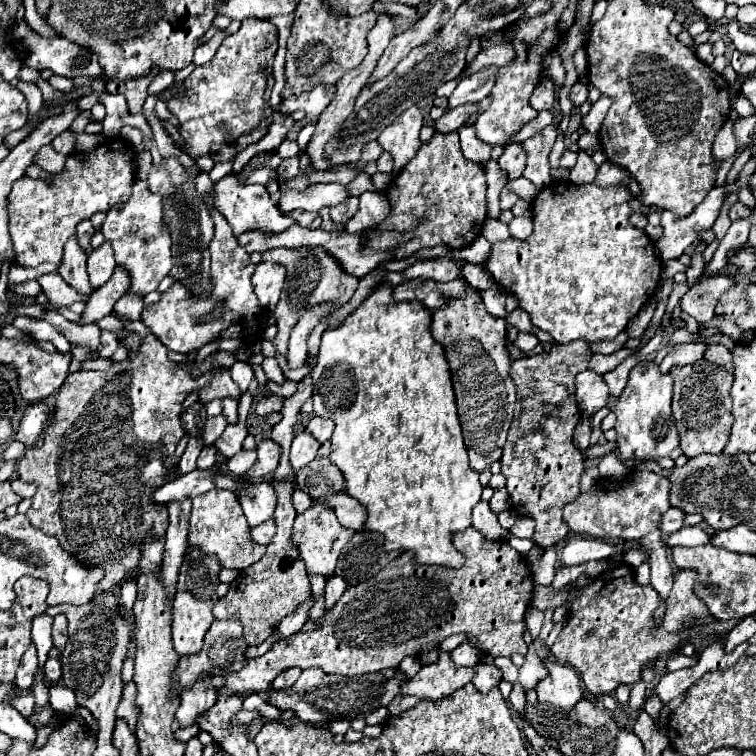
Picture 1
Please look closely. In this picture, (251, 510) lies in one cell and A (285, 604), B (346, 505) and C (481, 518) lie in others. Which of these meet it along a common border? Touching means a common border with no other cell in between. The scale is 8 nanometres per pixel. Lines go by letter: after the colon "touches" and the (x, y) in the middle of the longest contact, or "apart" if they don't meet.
A: touches (276, 497)
B: apart
C: apart

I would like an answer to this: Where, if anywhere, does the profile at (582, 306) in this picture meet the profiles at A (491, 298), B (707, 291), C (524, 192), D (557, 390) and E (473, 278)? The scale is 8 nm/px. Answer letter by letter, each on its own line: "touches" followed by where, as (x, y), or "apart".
A: touches (500, 287)
B: apart
C: touches (536, 195)
D: touches (574, 340)
E: touches (488, 272)

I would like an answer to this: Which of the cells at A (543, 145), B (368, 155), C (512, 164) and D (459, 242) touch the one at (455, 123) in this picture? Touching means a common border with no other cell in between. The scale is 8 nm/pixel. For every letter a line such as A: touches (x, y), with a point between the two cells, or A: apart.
A: apart
B: apart
C: apart
D: touches (446, 132)

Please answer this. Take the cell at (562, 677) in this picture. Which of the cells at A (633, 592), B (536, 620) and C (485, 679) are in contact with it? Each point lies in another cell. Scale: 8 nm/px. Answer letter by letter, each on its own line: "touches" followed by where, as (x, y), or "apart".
A: touches (575, 670)
B: apart
C: apart

